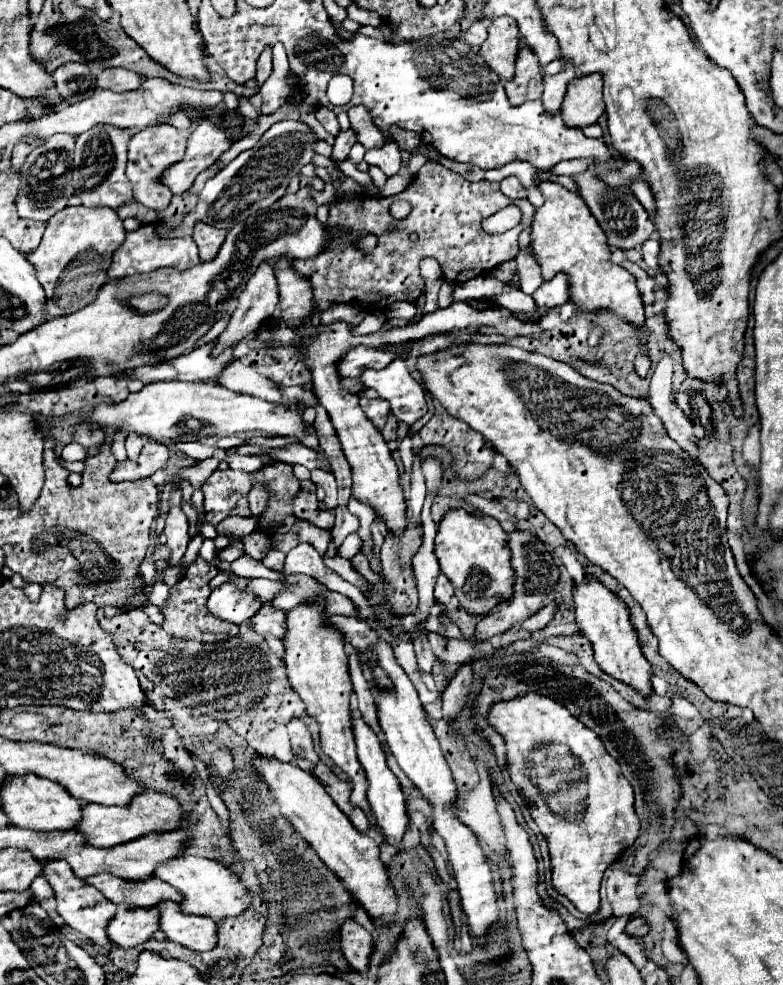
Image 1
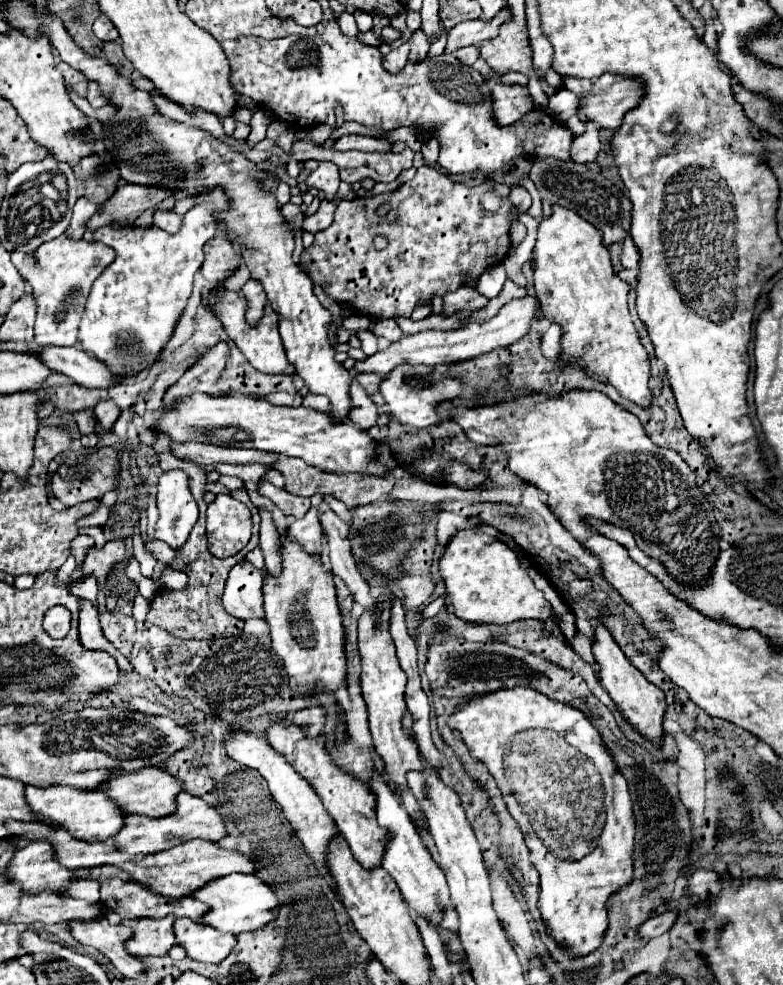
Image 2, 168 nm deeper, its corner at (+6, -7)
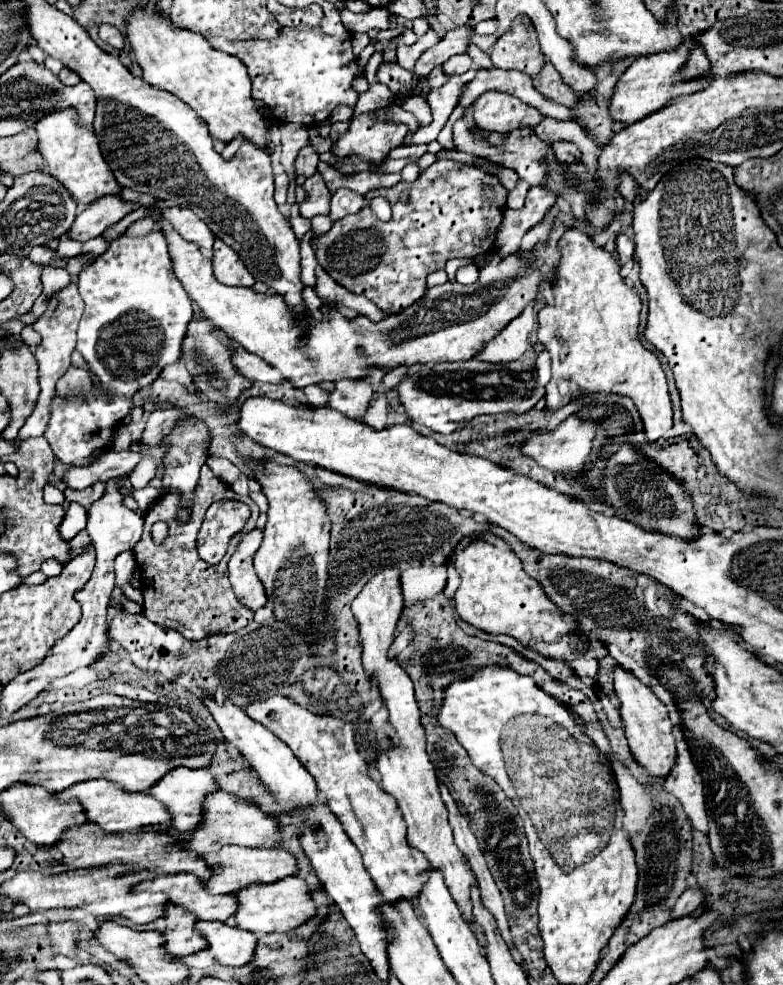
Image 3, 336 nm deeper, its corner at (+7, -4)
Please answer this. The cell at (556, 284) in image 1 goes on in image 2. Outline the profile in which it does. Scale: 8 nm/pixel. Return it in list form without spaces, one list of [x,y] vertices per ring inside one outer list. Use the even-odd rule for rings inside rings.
[[[522,297],[522,299],[512,299],[508,301],[498,315],[494,315],[490,321],[486,323],[466,323],[456,331],[422,331],[410,337],[400,339],[398,343],[392,343],[388,349],[378,351],[376,355],[368,357],[366,361],[358,361],[356,363],[356,371],[358,373],[380,373],[386,375],[390,373],[394,367],[402,365],[402,363],[410,363],[410,365],[440,365],[440,363],[458,363],[458,361],[468,361],[474,359],[478,355],[484,355],[488,351],[512,345],[514,341],[518,341],[520,337],[526,335],[526,331],[532,327],[536,315],[540,313],[540,305],[536,301],[536,297]]]

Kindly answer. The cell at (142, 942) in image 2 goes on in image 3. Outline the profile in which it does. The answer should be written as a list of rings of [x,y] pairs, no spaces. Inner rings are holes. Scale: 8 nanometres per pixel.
[[[169,904],[165,906],[165,922],[167,922],[167,928],[163,930],[165,946],[161,946],[165,952],[185,956],[205,948],[205,940],[193,928],[193,924],[197,922],[193,914],[185,914],[181,908]]]

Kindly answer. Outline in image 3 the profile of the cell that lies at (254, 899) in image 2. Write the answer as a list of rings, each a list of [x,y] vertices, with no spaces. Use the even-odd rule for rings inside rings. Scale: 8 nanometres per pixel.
[[[287,876],[283,880],[271,882],[271,884],[249,884],[235,892],[237,898],[237,910],[231,918],[225,920],[225,924],[257,934],[267,932],[287,932],[303,922],[307,922],[311,916],[315,916],[315,904],[309,898],[309,888],[303,880],[297,876]]]

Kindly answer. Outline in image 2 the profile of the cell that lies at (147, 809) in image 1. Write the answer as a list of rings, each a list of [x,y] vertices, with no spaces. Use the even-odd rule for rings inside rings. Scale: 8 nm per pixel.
[[[184,791],[178,795],[178,813],[174,813],[174,817],[150,819],[150,817],[142,817],[142,815],[130,815],[130,817],[126,817],[126,825],[124,825],[122,833],[118,833],[118,837],[114,837],[114,841],[116,841],[118,851],[150,855],[150,853],[168,851],[176,845],[182,845],[184,841],[190,841],[190,839],[220,841],[226,835],[228,835],[226,823],[222,819],[222,815],[218,813],[218,809],[214,805],[202,801],[200,797]]]

